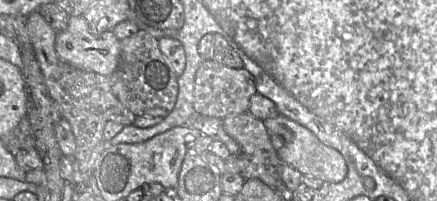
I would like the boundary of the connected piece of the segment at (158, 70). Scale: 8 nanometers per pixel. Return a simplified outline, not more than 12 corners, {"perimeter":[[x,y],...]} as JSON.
{"perimeter":[[139,29],[120,41],[109,76],[136,116],[168,116],[178,77],[158,45]]}

